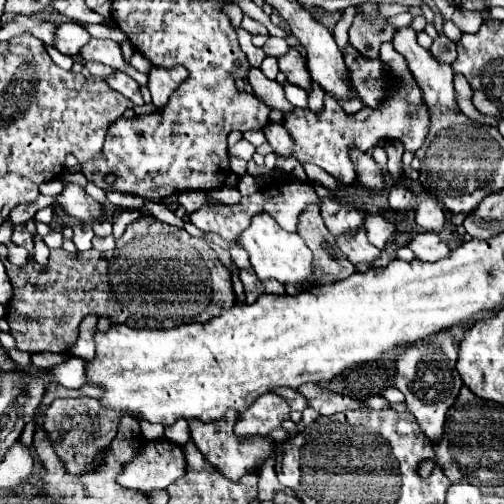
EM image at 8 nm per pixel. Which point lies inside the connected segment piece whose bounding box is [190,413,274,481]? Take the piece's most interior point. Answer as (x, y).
(235, 456)

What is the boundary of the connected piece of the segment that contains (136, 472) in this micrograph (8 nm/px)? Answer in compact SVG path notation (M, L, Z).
M158 439L148 441L142 451L126 465L124 473L118 477L120 485L150 493L154 489L168 489L178 477L188 469L184 451L180 445Z

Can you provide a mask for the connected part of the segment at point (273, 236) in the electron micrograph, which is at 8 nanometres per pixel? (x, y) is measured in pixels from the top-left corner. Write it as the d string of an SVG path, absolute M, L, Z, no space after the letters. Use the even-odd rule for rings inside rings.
M260 213L252 219L252 225L248 227L248 231L244 231L244 237L240 237L240 245L248 251L250 255L250 263L256 271L256 275L266 281L266 279L276 279L284 285L288 283L302 283L306 281L312 271L312 251L304 245L304 239L298 233L290 233L284 231L270 215ZM280 239L294 239L294 241L280 241Z

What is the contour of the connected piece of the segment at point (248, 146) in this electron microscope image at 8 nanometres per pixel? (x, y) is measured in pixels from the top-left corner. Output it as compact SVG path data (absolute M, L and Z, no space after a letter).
M240 139L240 141L230 149L230 153L232 153L234 157L240 157L240 159L244 159L244 161L250 161L252 155L254 155L254 145L252 145L250 141L246 141L246 139Z

